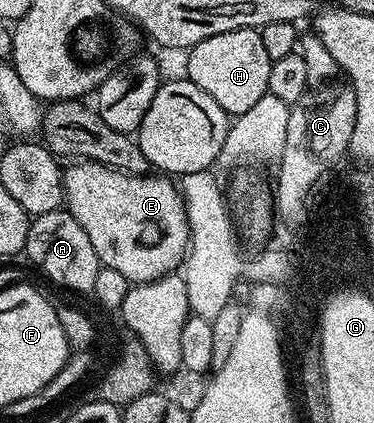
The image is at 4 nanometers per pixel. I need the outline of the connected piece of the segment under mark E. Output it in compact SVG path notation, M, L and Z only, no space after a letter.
M80 159L70 165L63 173L63 205L86 231L104 268L119 271L130 283L140 283L167 277L184 262L191 240L189 220L184 196L168 176L124 173Z

